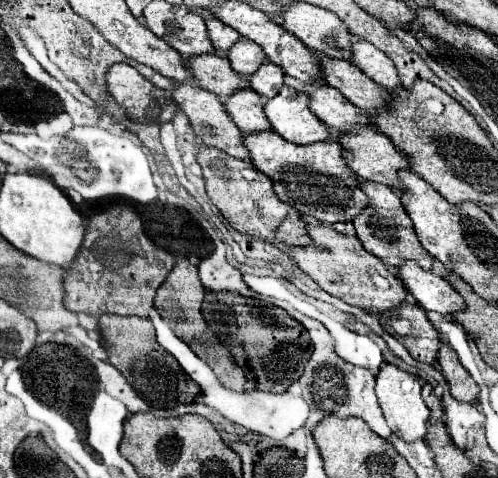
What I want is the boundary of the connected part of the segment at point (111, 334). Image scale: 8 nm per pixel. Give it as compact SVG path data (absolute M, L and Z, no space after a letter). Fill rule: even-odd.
M103 315L99 319L99 325L101 325L101 343L109 353L109 363L123 373L131 387L151 407L167 409L179 403L193 403L195 397L201 393L199 385L187 377L177 359L157 343L155 327L149 319Z

